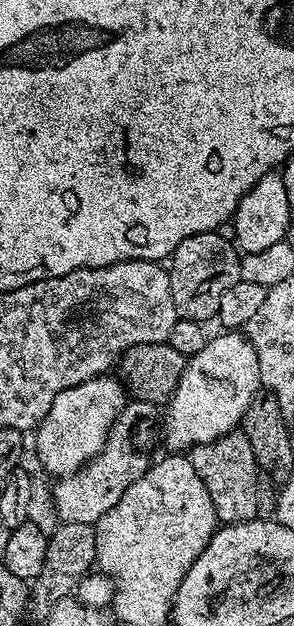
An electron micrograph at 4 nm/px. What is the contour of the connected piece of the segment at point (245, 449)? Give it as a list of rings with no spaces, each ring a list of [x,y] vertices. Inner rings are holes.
[[[234,429],[210,444],[192,447],[190,457],[198,480],[206,484],[206,492],[210,492],[210,500],[214,500],[217,523],[250,522],[259,515],[256,513],[260,510],[262,474],[254,460],[254,448],[250,448],[250,440],[243,429]]]

